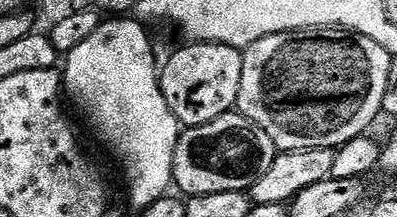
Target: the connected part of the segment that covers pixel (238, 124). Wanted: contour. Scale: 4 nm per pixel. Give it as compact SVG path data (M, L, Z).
M234 110L215 118L215 122L207 122L207 126L182 131L173 155L173 184L181 187L186 197L224 194L226 190L248 192L267 170L271 170L271 162L275 162L278 151L267 130Z

